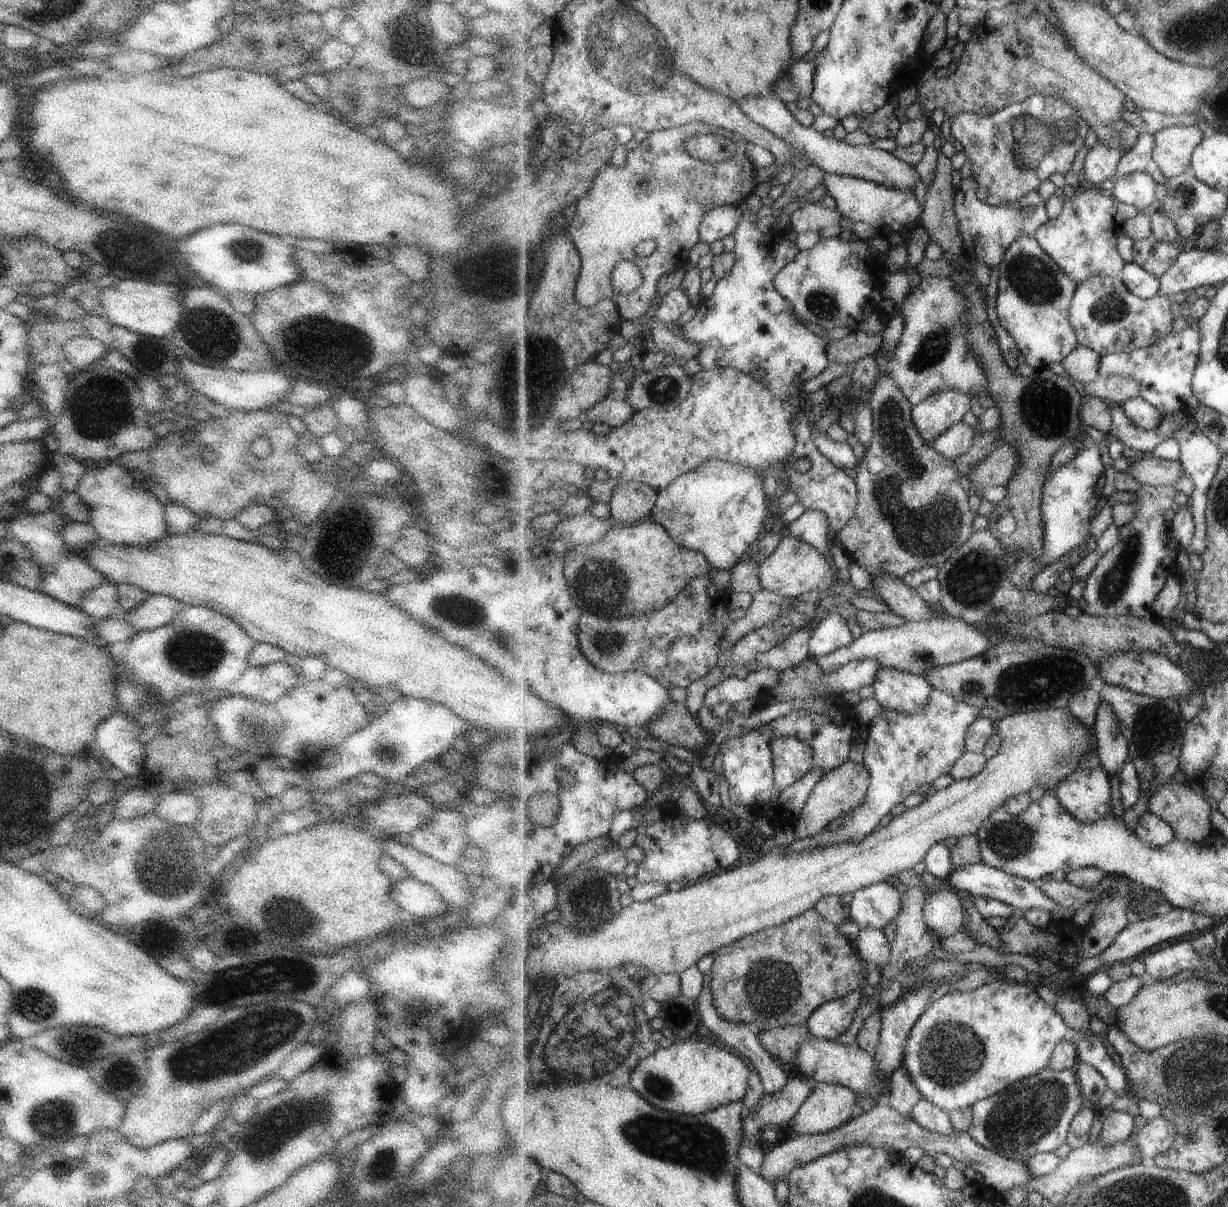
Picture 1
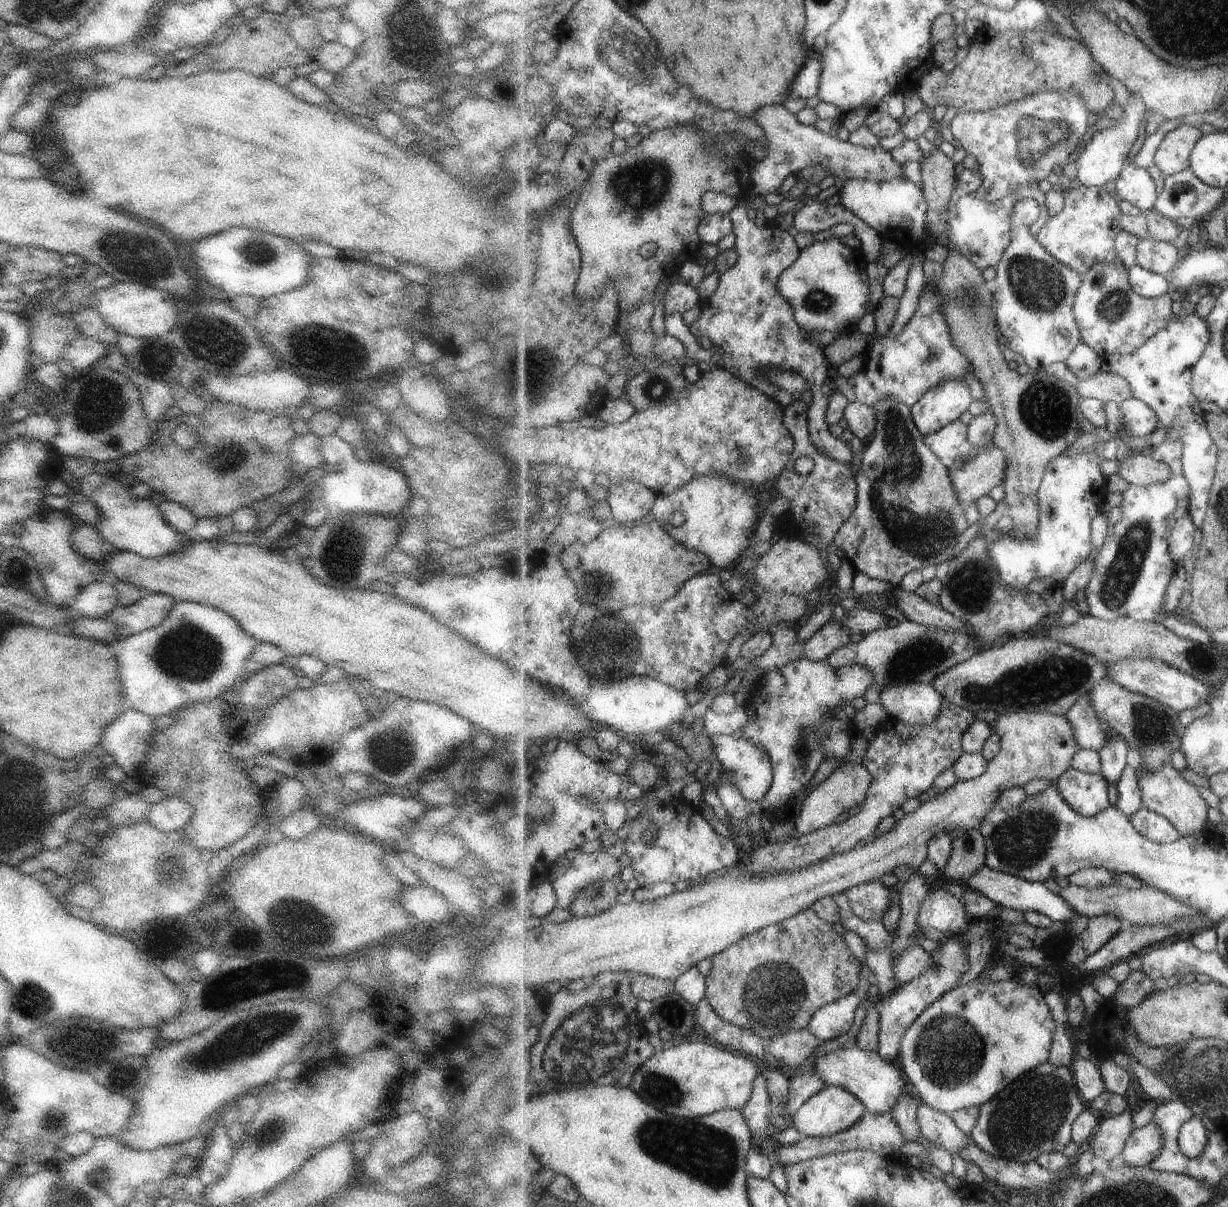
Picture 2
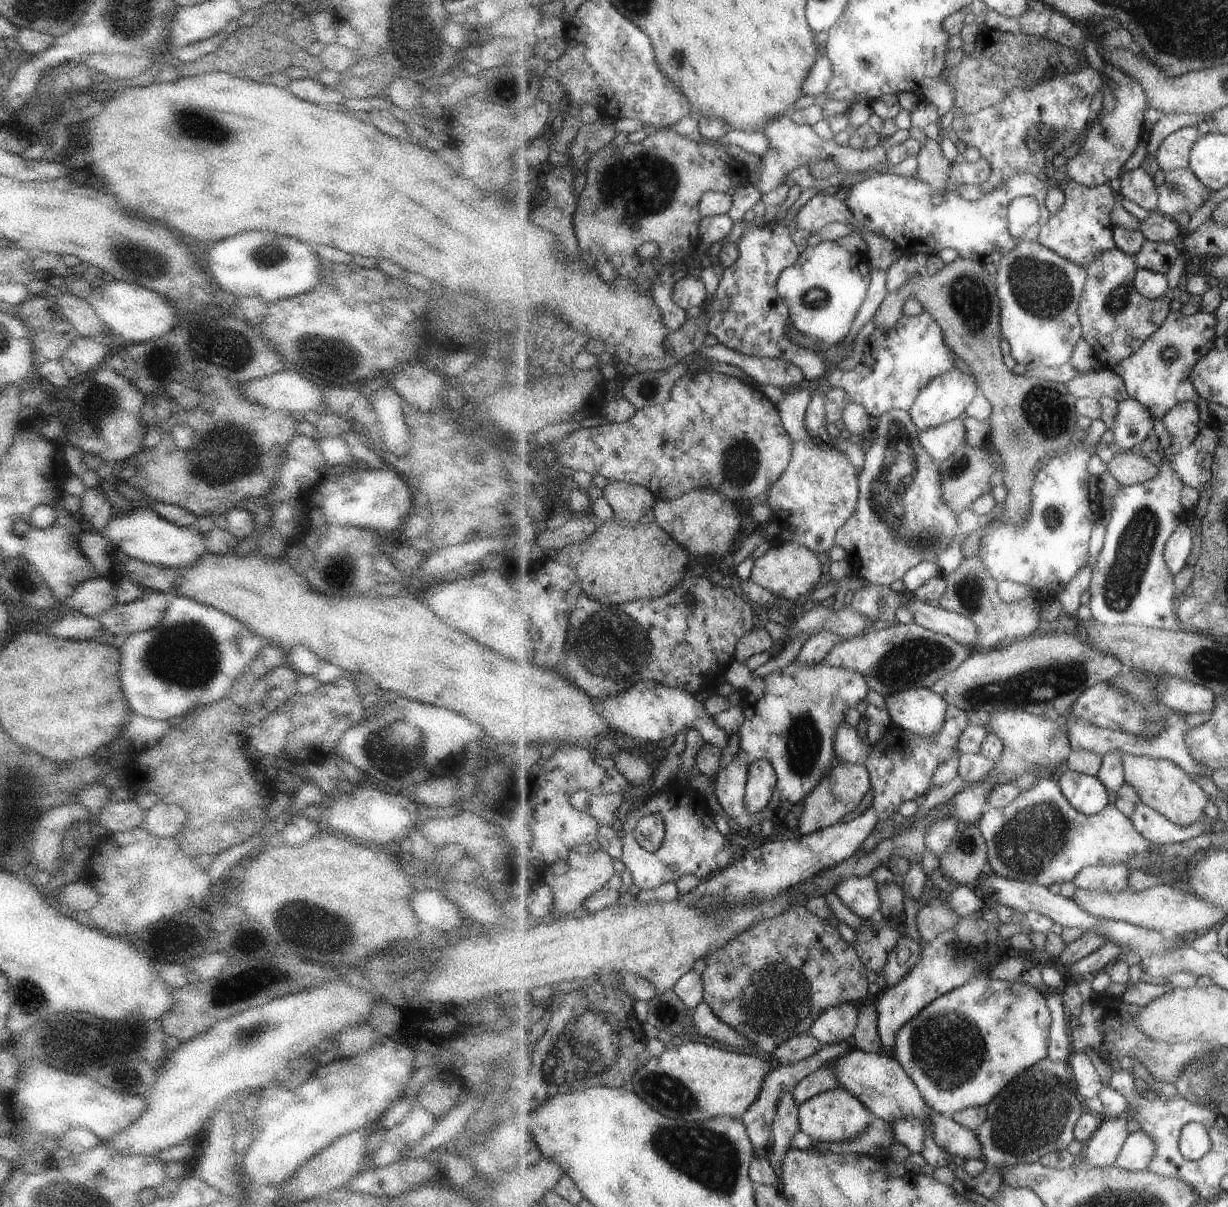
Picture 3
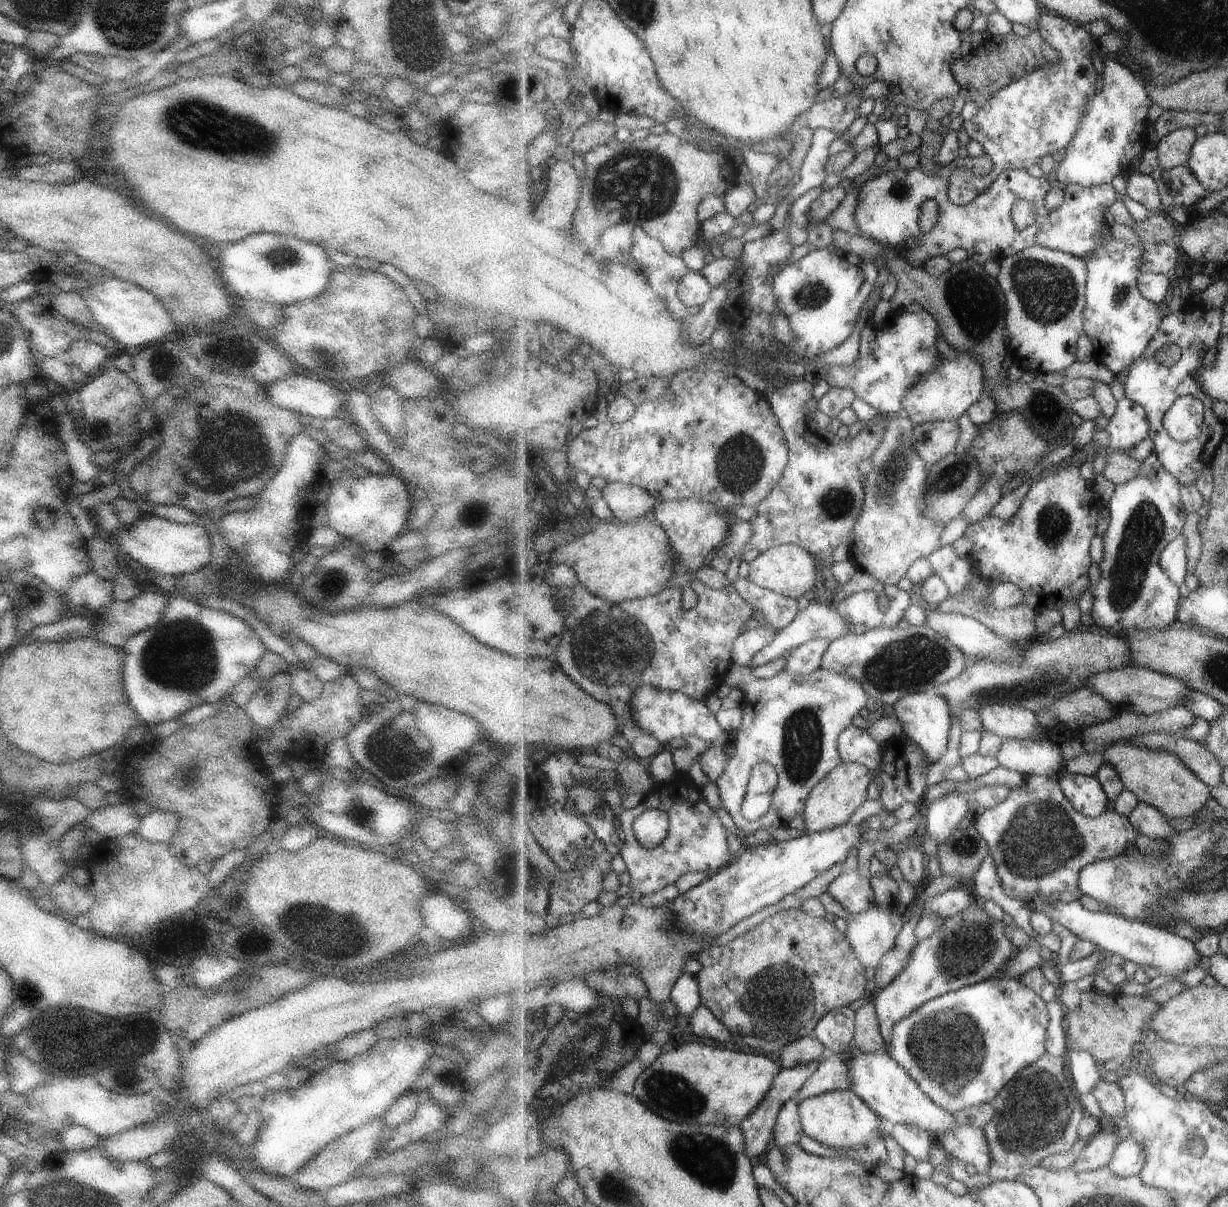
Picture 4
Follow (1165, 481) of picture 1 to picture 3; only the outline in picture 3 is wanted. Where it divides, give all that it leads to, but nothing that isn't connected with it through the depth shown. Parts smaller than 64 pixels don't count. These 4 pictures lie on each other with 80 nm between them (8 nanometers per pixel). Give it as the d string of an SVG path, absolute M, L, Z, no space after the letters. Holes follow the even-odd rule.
M1138 449L1131 451L1119 451L1116 450L1115 455L1108 463L1108 470L1117 480L1122 484L1123 487L1130 485L1138 485L1148 480L1154 479L1159 476L1161 467L1155 464L1148 455L1143 455Z

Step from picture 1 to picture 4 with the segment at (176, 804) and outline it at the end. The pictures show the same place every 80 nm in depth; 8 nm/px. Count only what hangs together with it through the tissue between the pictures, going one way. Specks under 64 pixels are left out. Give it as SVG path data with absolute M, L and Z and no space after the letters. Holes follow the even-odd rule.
M153 809L142 816L136 831L152 843L169 843L179 827L180 820L174 812Z

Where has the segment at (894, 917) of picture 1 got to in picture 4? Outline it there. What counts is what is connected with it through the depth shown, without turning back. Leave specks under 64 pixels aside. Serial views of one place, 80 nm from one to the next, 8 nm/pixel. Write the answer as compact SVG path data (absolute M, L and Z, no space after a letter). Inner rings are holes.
M845 870L827 888L827 892L833 895L850 914L870 911L875 905L875 894L869 882L869 875L857 870Z

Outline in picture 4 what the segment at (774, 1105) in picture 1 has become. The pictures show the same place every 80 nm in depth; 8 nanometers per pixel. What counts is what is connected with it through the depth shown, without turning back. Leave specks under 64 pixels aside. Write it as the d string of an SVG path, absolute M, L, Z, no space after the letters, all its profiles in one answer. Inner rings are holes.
M832 1054L821 1066L807 1079L801 1087L796 1098L804 1101L808 1098L825 1094L839 1089L851 1089L852 1080L849 1072L849 1055Z

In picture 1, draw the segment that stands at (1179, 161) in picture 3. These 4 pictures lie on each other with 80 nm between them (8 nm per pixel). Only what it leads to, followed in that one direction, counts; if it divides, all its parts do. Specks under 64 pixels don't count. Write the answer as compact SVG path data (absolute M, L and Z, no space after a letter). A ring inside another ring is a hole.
M1203 125L1189 126L1172 126L1165 127L1157 131L1153 136L1157 144L1155 144L1155 152L1153 153L1154 167L1158 167L1160 172L1169 180L1173 176L1177 176L1192 168L1191 160L1195 152L1195 148L1203 142L1206 137L1203 136Z

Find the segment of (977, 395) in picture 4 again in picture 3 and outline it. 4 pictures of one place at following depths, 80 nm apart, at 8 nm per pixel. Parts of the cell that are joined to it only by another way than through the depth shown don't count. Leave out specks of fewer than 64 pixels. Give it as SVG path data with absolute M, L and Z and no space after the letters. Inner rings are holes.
M953 369L934 378L920 393L917 400L910 408L911 418L915 421L919 430L927 430L942 425L943 423L958 419L966 408L974 402L979 394L979 387L973 374L967 374L963 370Z

